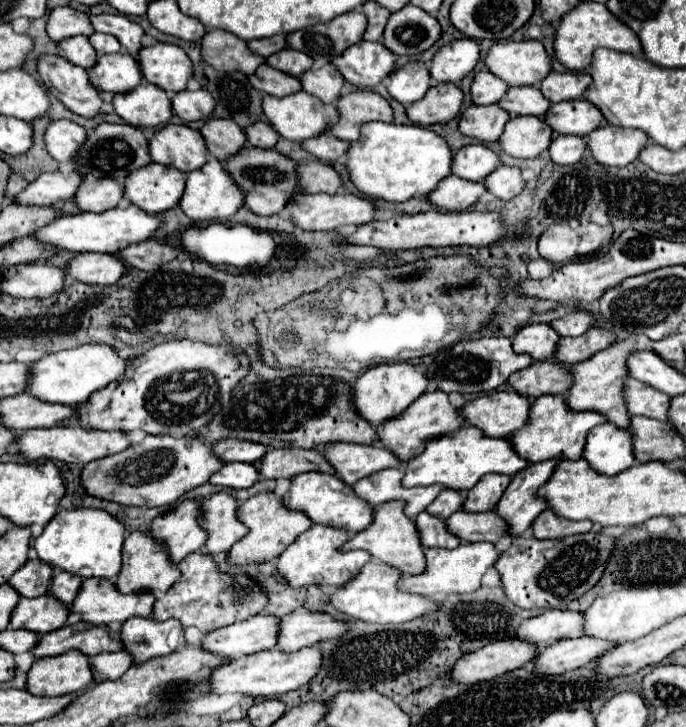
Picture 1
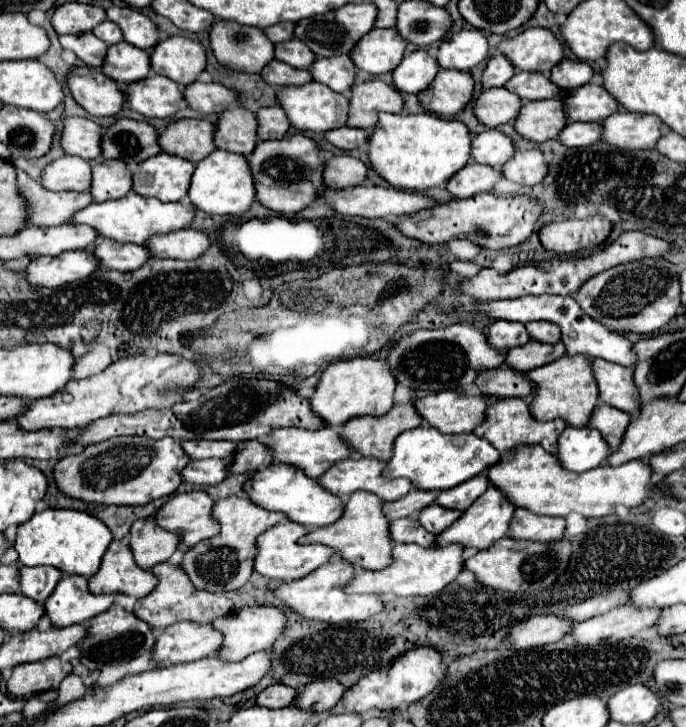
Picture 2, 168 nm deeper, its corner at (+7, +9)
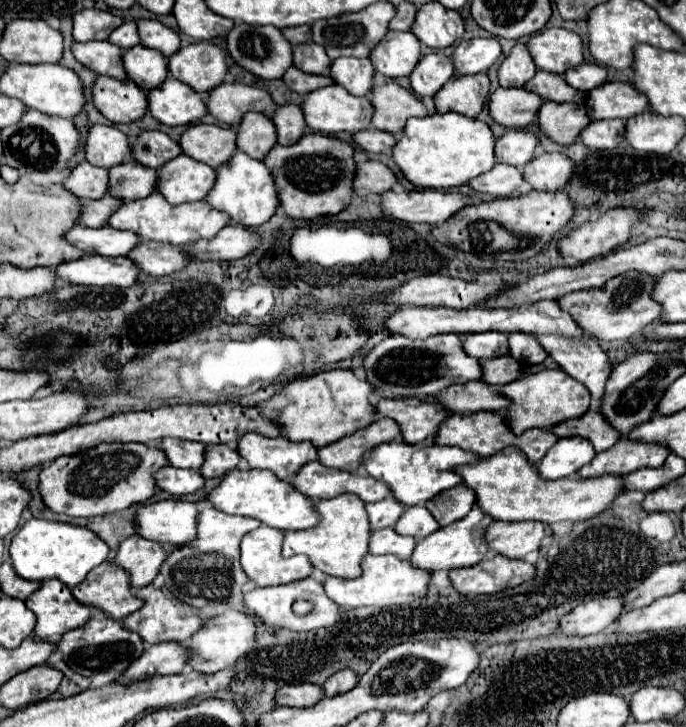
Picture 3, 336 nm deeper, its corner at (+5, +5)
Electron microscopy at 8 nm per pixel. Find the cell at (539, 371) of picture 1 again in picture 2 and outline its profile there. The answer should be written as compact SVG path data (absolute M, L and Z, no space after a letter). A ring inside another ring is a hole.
M497 367L483 371L475 385L483 395L491 397L521 397L529 399L535 393L535 383L531 383L525 373L511 371L511 367Z

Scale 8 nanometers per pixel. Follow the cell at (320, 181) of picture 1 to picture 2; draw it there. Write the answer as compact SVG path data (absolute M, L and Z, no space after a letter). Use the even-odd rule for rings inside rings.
M339 155L339 157L327 159L325 169L323 169L323 185L331 189L353 187L353 185L359 185L365 179L365 175L367 175L367 167L363 161L355 157Z

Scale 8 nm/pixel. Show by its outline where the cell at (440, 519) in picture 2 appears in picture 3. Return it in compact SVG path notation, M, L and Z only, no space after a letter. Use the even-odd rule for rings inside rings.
M409 507L403 511L401 519L393 525L393 529L397 531L397 535L405 535L421 541L429 533L437 531L439 525L425 507Z

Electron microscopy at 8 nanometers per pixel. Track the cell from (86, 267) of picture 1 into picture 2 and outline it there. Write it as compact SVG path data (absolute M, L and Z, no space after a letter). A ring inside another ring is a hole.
M103 239L103 243L99 243L93 253L99 259L101 267L115 271L133 271L151 257L143 245L117 243L111 239Z

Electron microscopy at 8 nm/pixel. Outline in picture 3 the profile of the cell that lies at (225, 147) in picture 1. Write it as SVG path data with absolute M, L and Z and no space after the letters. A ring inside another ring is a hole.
M247 113L237 131L237 147L253 159L265 159L265 155L277 143L277 129L273 121L261 113Z

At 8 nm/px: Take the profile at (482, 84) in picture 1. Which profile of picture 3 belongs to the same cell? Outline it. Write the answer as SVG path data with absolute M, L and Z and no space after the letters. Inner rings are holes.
M517 43L509 57L501 63L499 69L499 83L501 87L523 87L515 83L527 83L537 73L537 67L533 63L533 57L529 55L529 49L525 43Z

